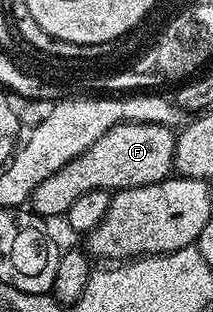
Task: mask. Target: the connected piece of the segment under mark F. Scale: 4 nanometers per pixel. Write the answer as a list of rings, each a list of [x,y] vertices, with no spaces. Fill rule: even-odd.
[[[130,123],[116,125],[113,129],[107,130],[86,152],[79,154],[73,161],[67,162],[57,173],[51,174],[49,178],[35,186],[31,197],[32,211],[42,218],[64,217],[69,211],[71,202],[75,202],[75,198],[88,192],[147,186],[166,179],[174,171],[173,155],[175,154],[176,141],[174,129],[168,128],[167,125]]]

